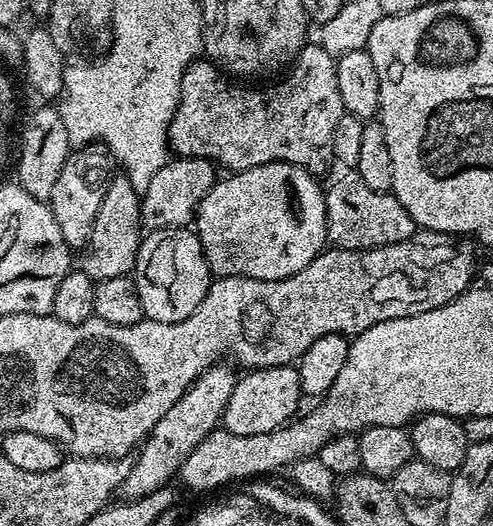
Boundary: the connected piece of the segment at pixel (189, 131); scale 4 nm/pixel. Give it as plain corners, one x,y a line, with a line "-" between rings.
305,44
296,55
291,63
290,69
283,75
285,76
281,82
276,82
273,86
268,86
265,90
247,90
247,85
236,84
240,86
227,86
225,75
221,73
217,67
213,66
207,60
197,60
192,62
186,68
186,72
182,76
182,84
180,85
180,99
176,105
176,111
172,117
172,123
168,125
168,145
181,158
206,158
209,162
217,167
223,168
225,171
235,172
237,170
249,170
255,166
262,164
270,164
271,162
289,162
295,166
300,166
303,170
310,170
313,174
320,176
327,168
328,162
333,161
332,157
332,137
334,136
334,127
337,126
338,120
342,120
345,114
345,108
342,104
342,92
338,92
338,72
336,71
336,59
330,56
330,52
326,52
326,48
322,48
319,44

